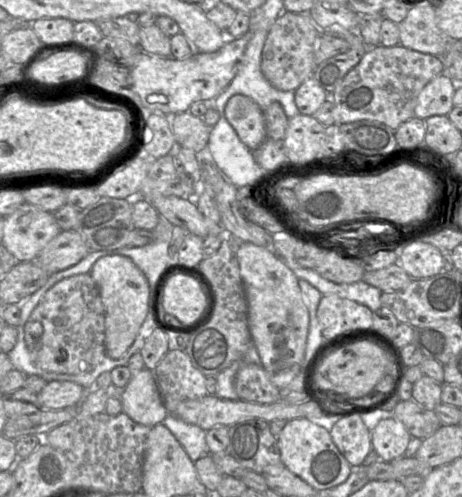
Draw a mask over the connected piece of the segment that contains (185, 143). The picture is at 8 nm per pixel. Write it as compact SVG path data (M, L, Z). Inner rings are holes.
M188 111L177 113L172 122L177 146L188 148L195 153L207 147L211 129L202 117L194 116Z

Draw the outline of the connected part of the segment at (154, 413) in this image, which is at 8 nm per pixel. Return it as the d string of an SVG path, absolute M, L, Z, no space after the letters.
M147 368L133 372L121 394L121 404L133 421L148 427L163 423L168 415L154 373Z

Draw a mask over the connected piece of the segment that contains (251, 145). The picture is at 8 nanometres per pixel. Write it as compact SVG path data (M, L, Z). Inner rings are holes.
M243 94L233 95L226 103L224 116L240 140L252 151L265 140L264 111L250 97Z

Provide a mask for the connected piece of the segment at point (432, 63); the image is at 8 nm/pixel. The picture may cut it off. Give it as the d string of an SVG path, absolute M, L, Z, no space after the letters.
M400 44L368 48L360 62L345 75L332 93L328 93L334 104L335 124L367 119L396 130L403 122L414 117L419 93L443 69L443 58Z

